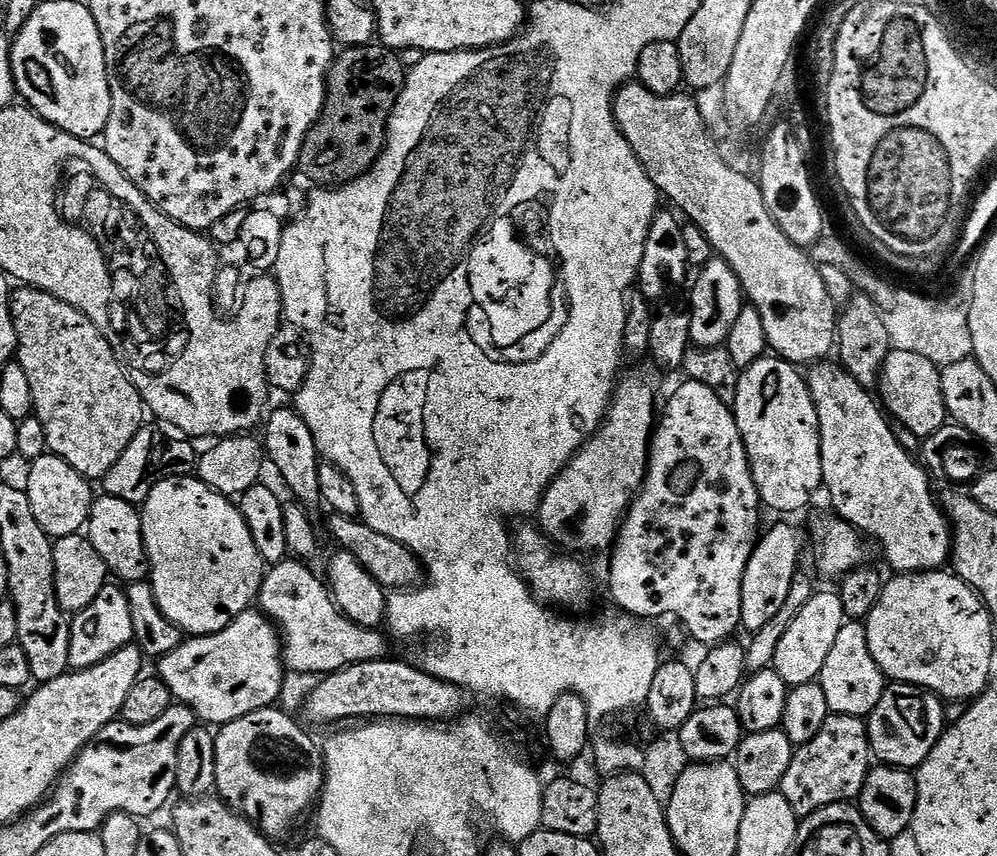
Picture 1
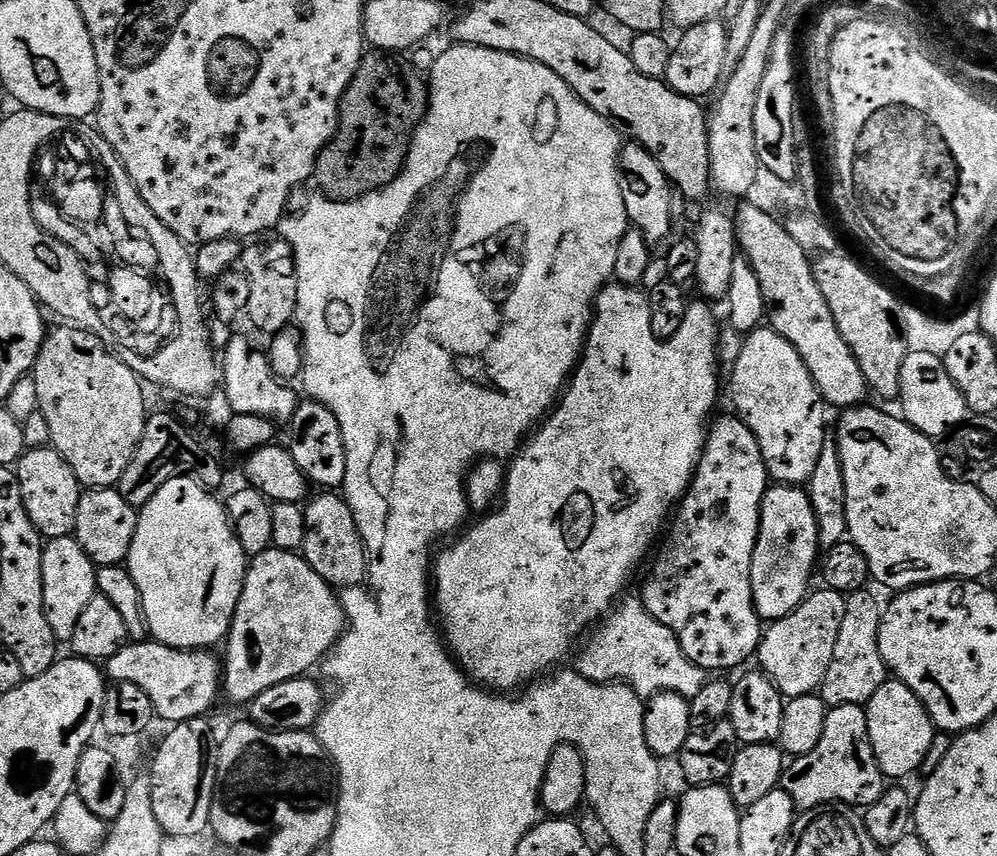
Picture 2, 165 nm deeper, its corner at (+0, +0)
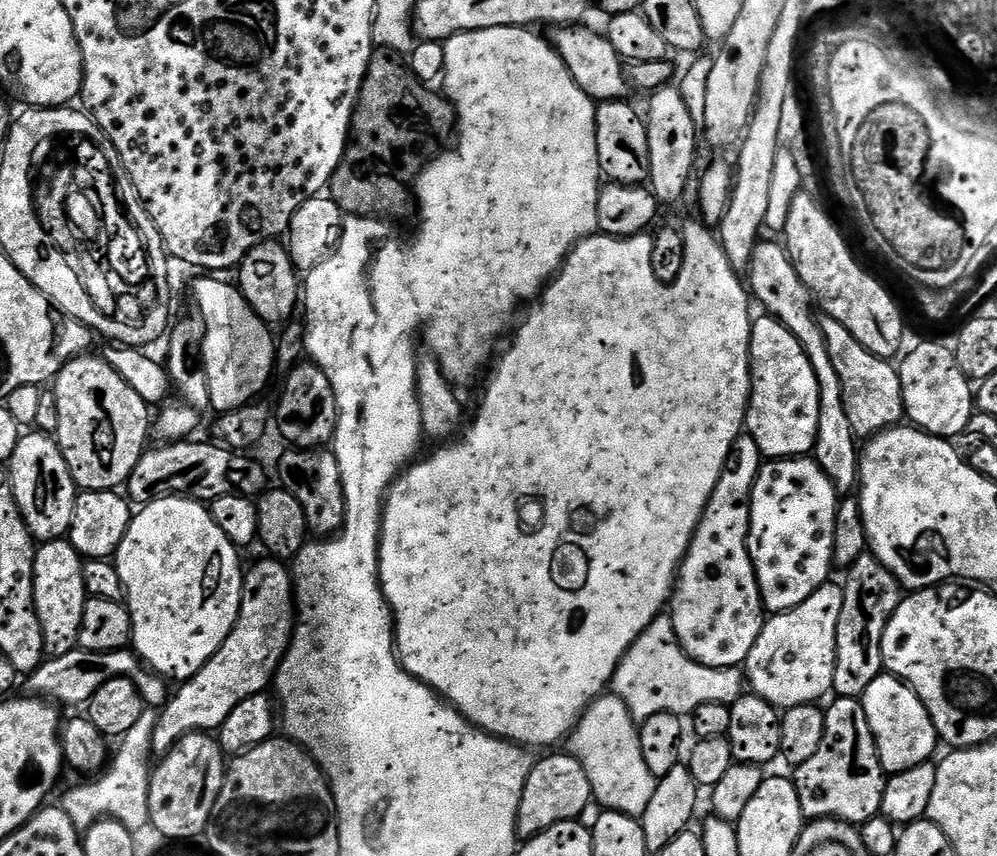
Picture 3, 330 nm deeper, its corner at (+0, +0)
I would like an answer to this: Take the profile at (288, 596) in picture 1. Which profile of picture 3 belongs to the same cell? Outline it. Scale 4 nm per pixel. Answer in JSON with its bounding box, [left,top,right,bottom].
[153,558,296,754]

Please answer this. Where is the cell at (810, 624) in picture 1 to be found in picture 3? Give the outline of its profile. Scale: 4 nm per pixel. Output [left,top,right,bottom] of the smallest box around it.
[746,582,843,710]

